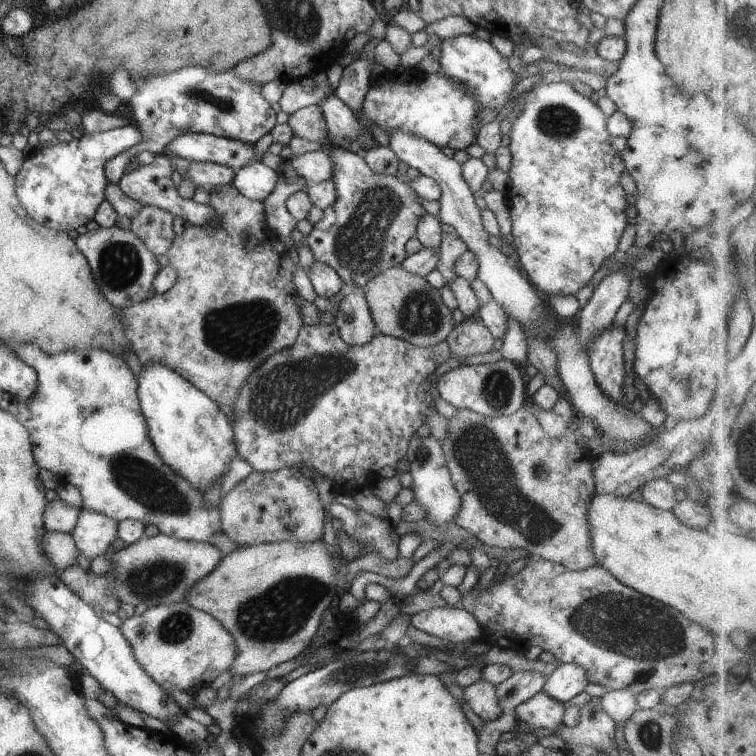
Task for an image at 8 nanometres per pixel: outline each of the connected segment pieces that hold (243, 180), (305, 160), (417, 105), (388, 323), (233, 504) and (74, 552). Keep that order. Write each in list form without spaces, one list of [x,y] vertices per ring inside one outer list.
[[[258,161],[235,172],[232,184],[249,199],[263,201],[278,182],[279,174]]]
[[[324,149],[294,155],[287,163],[288,167],[296,169],[296,172],[303,176],[310,186],[333,178],[333,158],[327,155]]]
[[[408,68],[406,71],[409,73],[408,80],[395,81],[388,76],[380,86],[371,85],[367,90],[356,116],[361,128],[370,135],[372,123],[388,135],[394,131],[405,132],[426,139],[438,148],[455,151],[465,150],[475,143],[479,129],[476,116],[482,110],[469,88],[452,80],[442,70],[425,73]]]
[[[402,266],[390,267],[375,276],[365,288],[365,297],[375,325],[383,335],[396,337],[417,347],[433,347],[445,341],[456,326],[452,311],[424,277],[410,274]]]
[[[294,467],[279,471],[254,471],[221,498],[219,528],[240,547],[292,541],[315,543],[322,541],[326,512],[320,503],[315,482]]]
[[[46,531],[41,545],[43,551],[49,556],[50,562],[57,566],[58,575],[68,566],[76,563],[76,556],[81,554],[72,535],[68,533]]]

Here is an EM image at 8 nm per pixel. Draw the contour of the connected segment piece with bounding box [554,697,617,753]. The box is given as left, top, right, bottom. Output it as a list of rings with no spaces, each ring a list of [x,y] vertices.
[[[593,697],[588,704],[580,707],[579,711],[579,723],[575,727],[562,725],[559,732],[554,734],[565,742],[567,749],[576,746],[576,744],[586,744],[586,746],[596,748],[600,753],[606,753],[608,748],[617,746],[614,739],[615,720],[602,708],[598,697]]]

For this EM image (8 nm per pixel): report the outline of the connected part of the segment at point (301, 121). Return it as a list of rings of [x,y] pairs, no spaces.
[[[309,105],[289,116],[288,126],[295,136],[324,144],[329,136],[327,124],[318,105]]]

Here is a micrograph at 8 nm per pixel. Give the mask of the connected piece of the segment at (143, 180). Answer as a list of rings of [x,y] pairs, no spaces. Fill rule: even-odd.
[[[163,153],[155,155],[152,163],[145,166],[139,166],[128,174],[124,174],[117,182],[122,192],[131,199],[138,201],[142,205],[154,205],[162,210],[171,212],[174,216],[184,218],[190,225],[202,226],[205,224],[215,224],[217,215],[210,205],[196,203],[193,199],[187,199],[180,196],[177,185],[172,181],[172,172],[174,172],[174,164],[171,162],[170,156]]]

